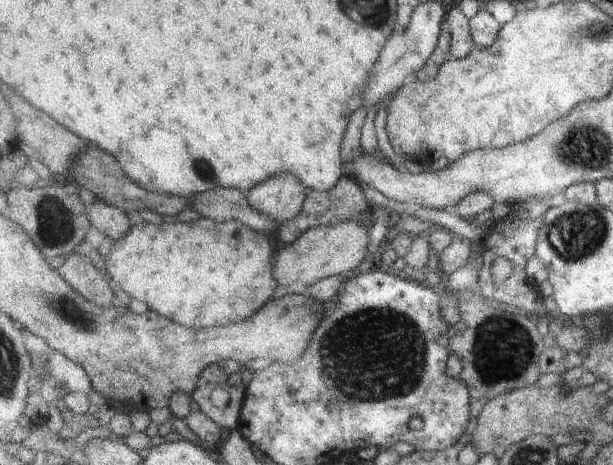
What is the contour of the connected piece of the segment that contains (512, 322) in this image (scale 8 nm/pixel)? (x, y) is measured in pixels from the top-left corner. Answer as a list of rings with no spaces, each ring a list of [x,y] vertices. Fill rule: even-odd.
[[[479,296],[470,301],[461,298],[459,306],[461,325],[459,330],[450,336],[450,350],[462,361],[459,378],[470,392],[472,415],[467,431],[469,438],[473,438],[477,418],[491,399],[537,385],[537,380],[543,373],[542,361],[548,352],[543,346],[543,337],[539,332],[539,316],[503,307]]]

